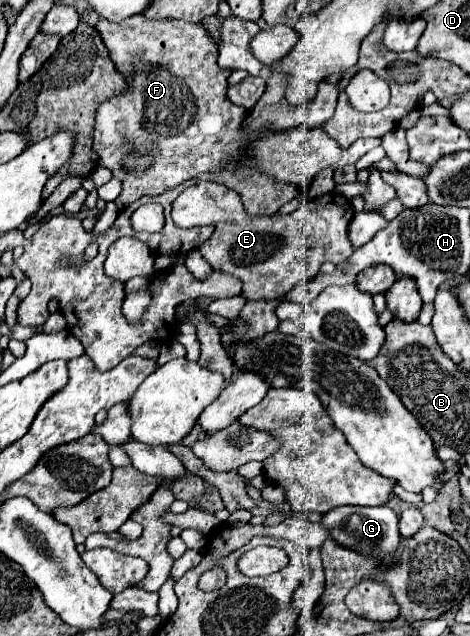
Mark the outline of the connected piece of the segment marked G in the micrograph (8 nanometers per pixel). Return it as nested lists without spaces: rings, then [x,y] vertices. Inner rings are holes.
[[[338,507],[326,513],[322,523],[330,529],[332,539],[344,543],[344,547],[368,551],[370,555],[388,555],[388,551],[396,551],[396,543],[400,543],[398,517],[388,507]]]

